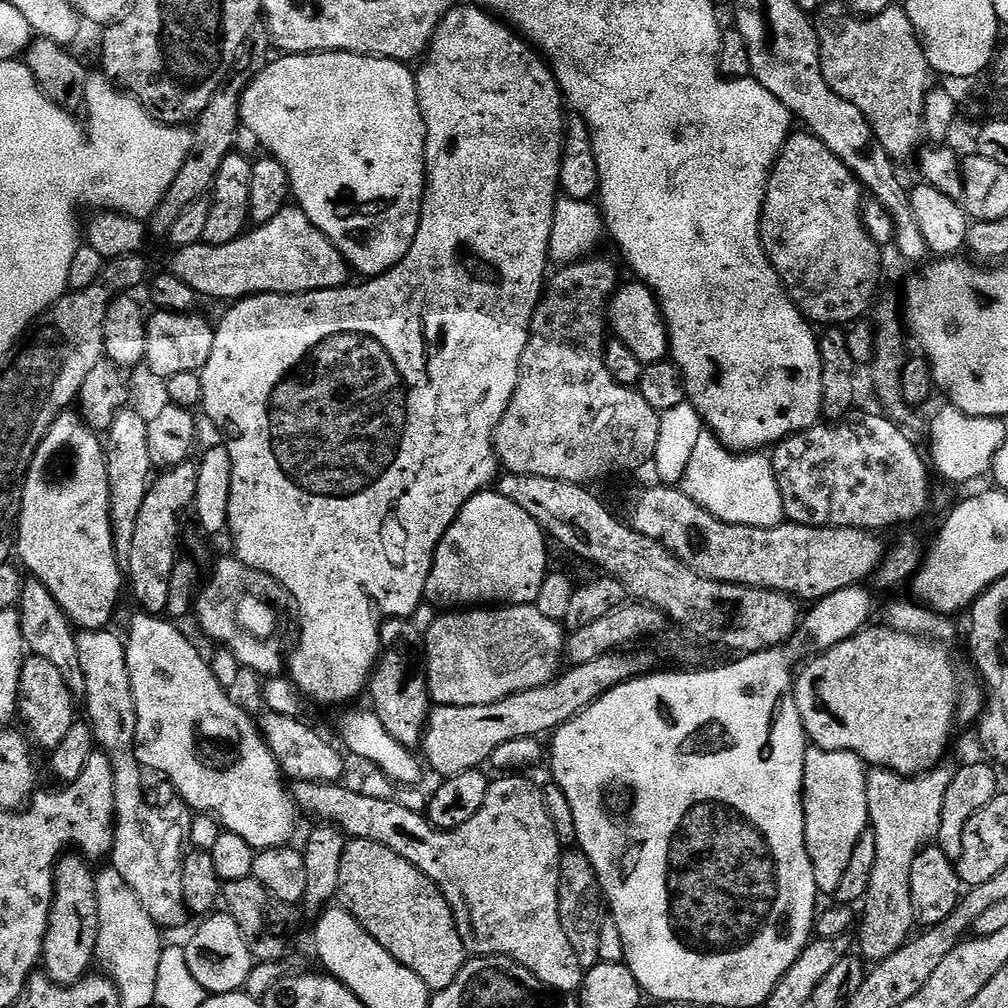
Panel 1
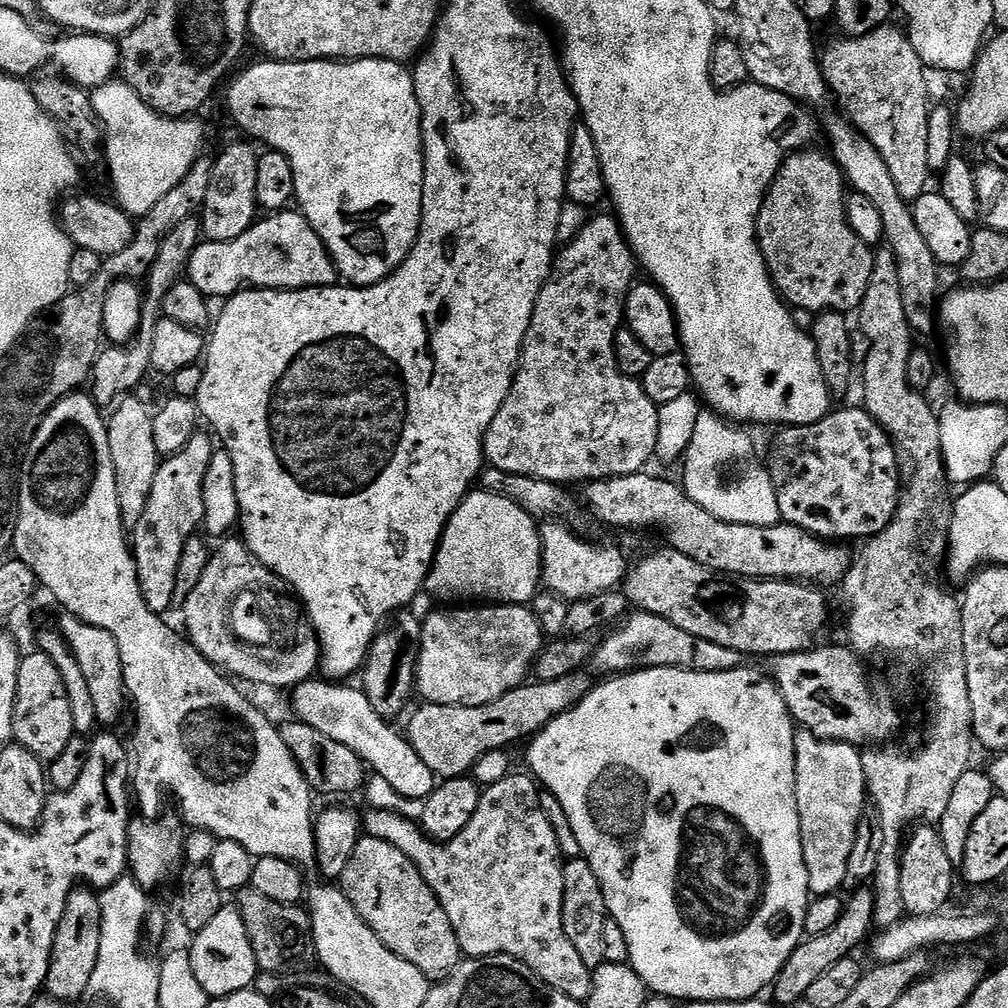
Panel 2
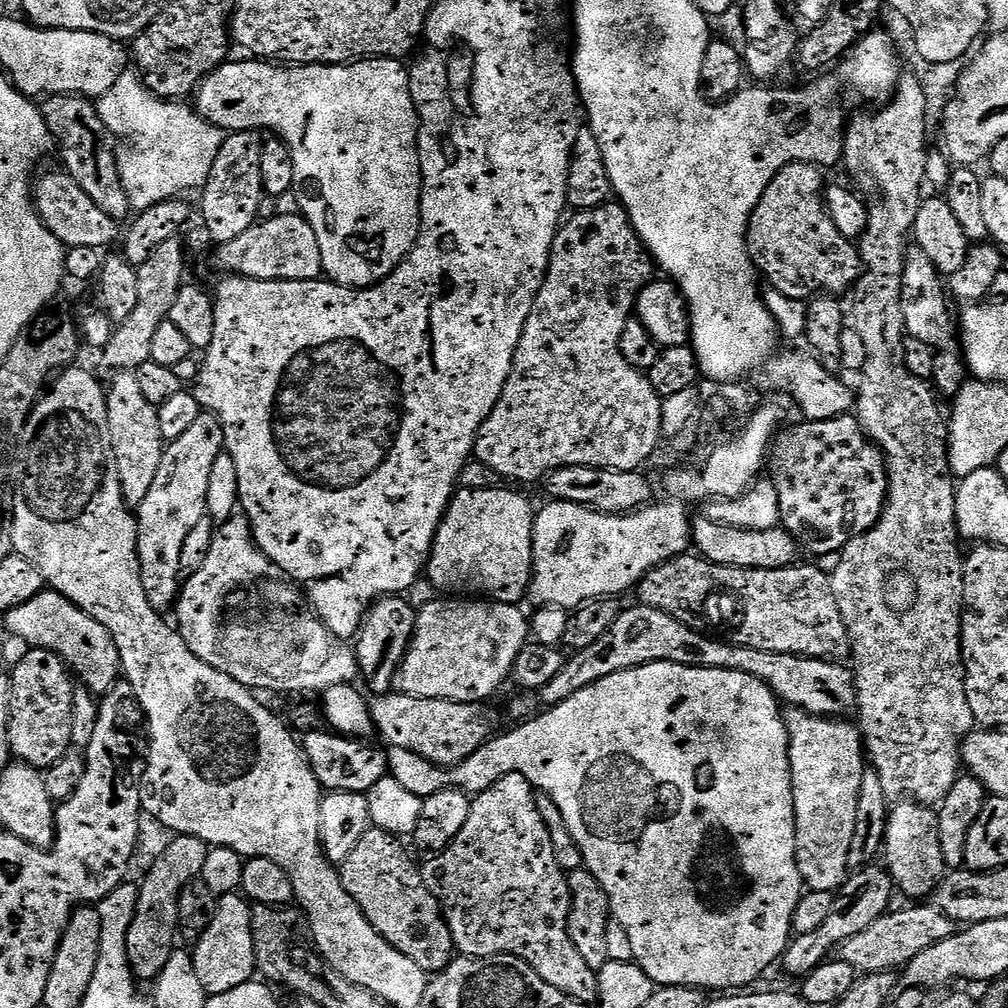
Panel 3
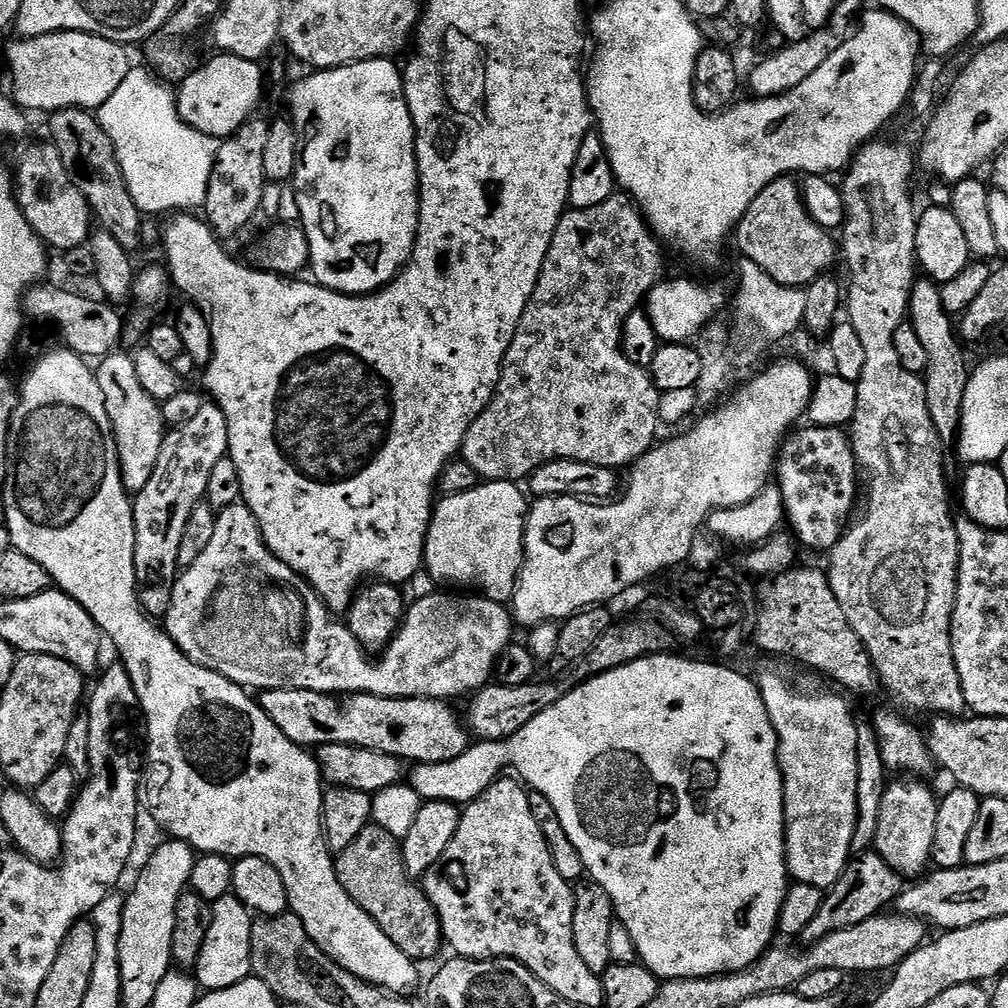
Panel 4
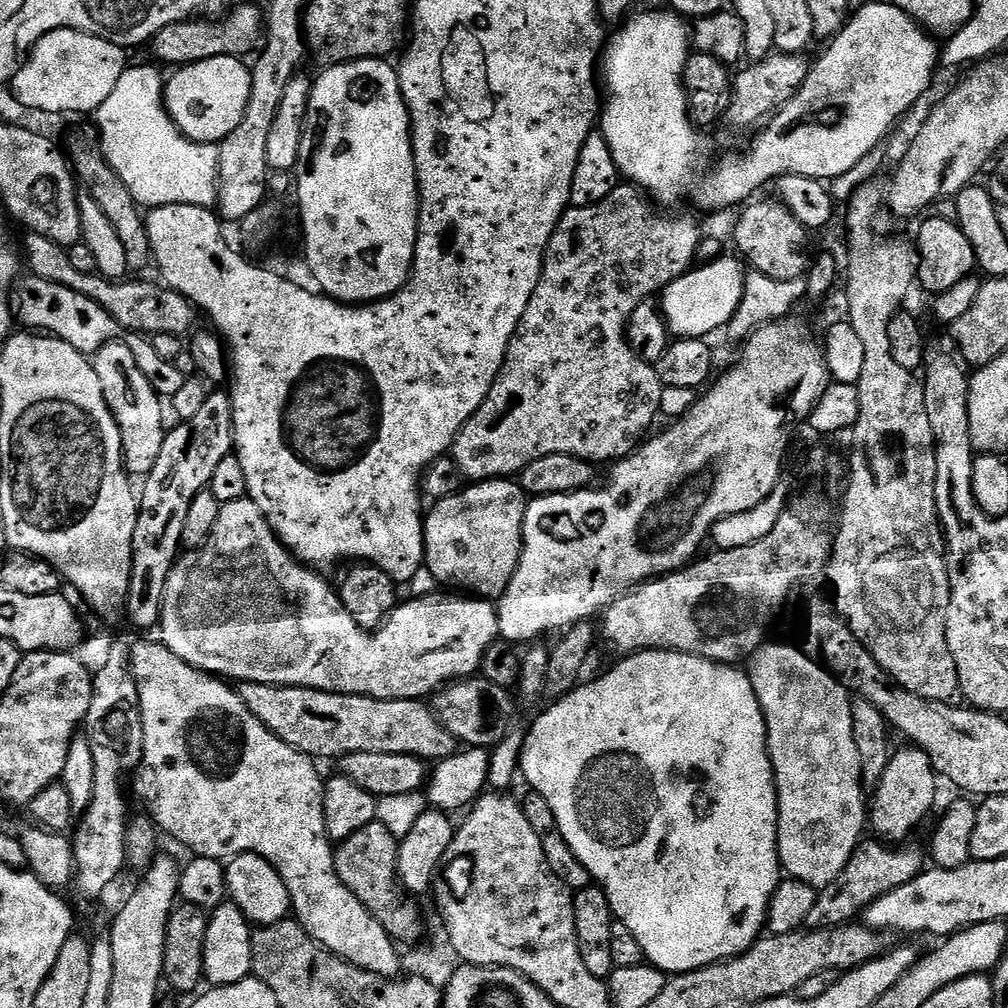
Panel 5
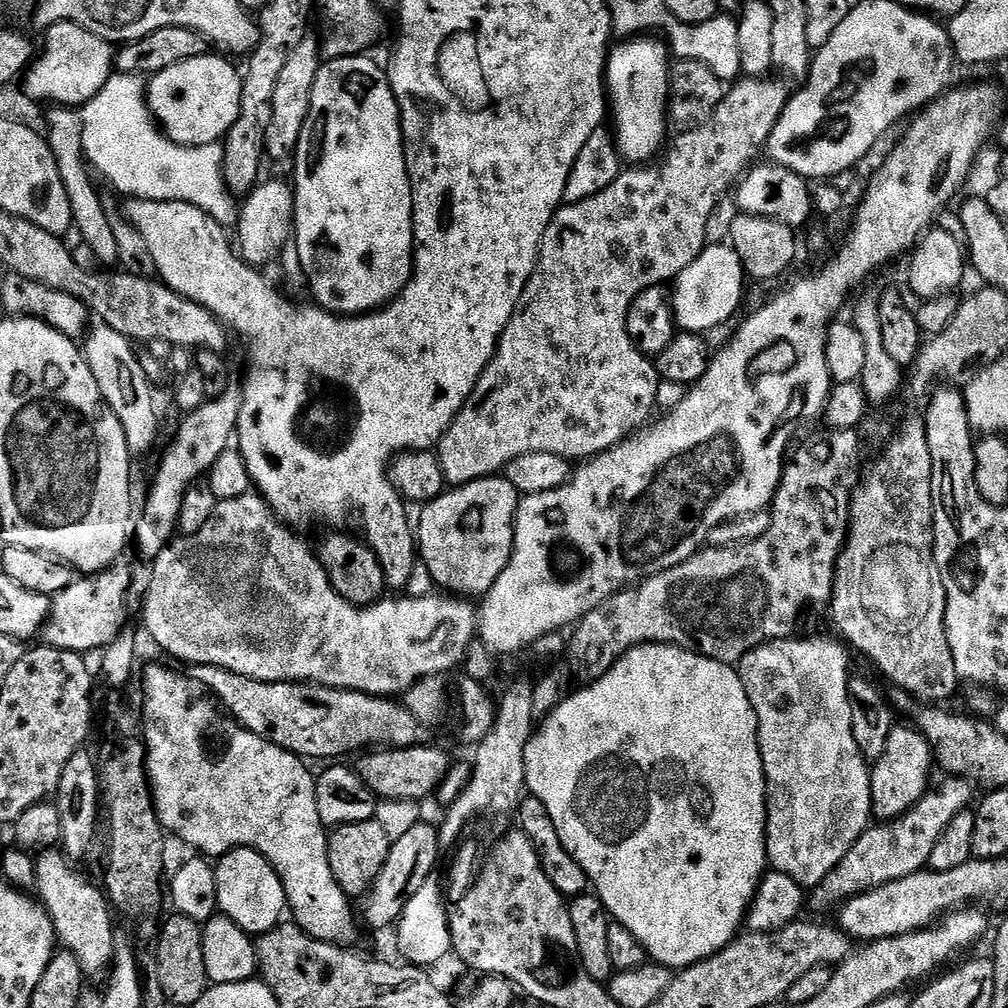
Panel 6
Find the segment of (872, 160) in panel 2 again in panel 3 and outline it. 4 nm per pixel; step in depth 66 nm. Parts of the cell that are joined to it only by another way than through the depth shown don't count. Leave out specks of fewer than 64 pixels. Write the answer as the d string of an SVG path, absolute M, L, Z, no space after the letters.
M915 246L909 247L906 262L902 270L902 318L904 331L909 336L918 338L934 354L934 374L931 383L941 397L955 397L966 382L964 350L958 335L958 324L954 312L948 309L950 296L946 291L945 277L941 276L938 266L930 262L926 250Z

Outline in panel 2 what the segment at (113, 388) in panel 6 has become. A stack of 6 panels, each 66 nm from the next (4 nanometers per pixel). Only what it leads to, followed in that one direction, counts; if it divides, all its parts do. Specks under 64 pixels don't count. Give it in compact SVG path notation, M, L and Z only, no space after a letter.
M136 394L121 396L111 405L110 415L107 417L110 458L114 462L114 482L118 482L118 510L124 527L128 530L138 526L138 518L142 518L146 502L150 502L154 474L158 474L162 463L160 451L154 446L153 413L150 408L148 412L147 406L138 397Z

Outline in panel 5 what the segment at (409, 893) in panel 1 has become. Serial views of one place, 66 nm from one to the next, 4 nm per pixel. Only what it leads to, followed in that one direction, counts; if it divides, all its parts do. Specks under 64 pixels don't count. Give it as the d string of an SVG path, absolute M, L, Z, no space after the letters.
M377 822L367 824L358 830L358 834L350 834L350 838L335 845L336 873L338 878L342 878L346 890L350 890L354 898L366 906L368 913L383 926L393 941L401 940L408 944L406 946L416 946L421 943L419 940L424 932L424 920L419 910L411 904L413 901L398 891L396 859L399 849L400 840L386 826Z

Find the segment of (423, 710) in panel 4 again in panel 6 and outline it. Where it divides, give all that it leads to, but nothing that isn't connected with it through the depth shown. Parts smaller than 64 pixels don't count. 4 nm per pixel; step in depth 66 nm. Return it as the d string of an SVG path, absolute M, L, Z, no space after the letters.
M209 664L195 665L190 676L197 685L208 687L207 691L215 697L221 709L243 728L273 740L301 758L313 756L316 760L331 761L373 746L412 748L415 744L425 743L430 736L429 729L418 722L403 703L392 698L367 696L364 692L348 692L344 688L326 688L311 682L271 684Z

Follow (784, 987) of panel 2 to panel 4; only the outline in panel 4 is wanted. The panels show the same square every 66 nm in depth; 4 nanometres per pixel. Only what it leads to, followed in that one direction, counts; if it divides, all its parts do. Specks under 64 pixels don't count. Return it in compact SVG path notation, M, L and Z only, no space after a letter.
M875 850L857 855L844 869L838 882L827 889L822 906L818 908L818 914L814 914L810 926L806 926L806 930L802 930L798 937L799 943L804 946L816 944L838 930L846 930L846 926L858 926L858 922L866 922L866 918L881 915L887 909L884 907L887 904L889 907L896 901L901 891L901 876Z

